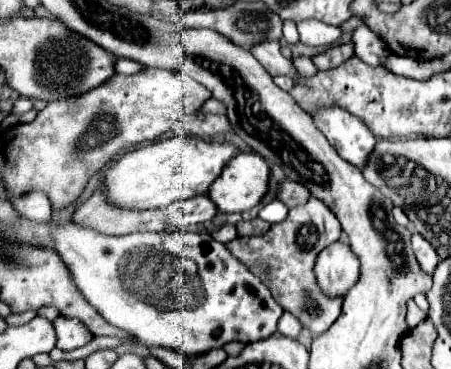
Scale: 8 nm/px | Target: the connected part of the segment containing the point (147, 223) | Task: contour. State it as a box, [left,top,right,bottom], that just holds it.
[72,191,164,235]

